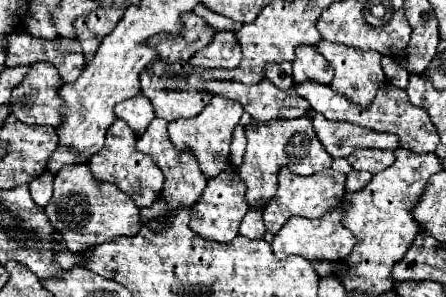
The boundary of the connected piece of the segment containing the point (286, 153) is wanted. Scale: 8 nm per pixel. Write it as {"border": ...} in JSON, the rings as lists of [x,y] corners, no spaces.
{"border":[[[309,114],[297,120],[271,120],[267,124],[261,124],[253,120],[245,126],[247,134],[247,150],[243,156],[243,164],[239,166],[239,176],[247,186],[245,200],[251,208],[263,208],[271,196],[277,192],[277,174],[281,168],[289,168],[295,174],[309,176],[323,172],[331,168],[333,158],[327,154],[323,144],[313,132],[313,124]]]}

